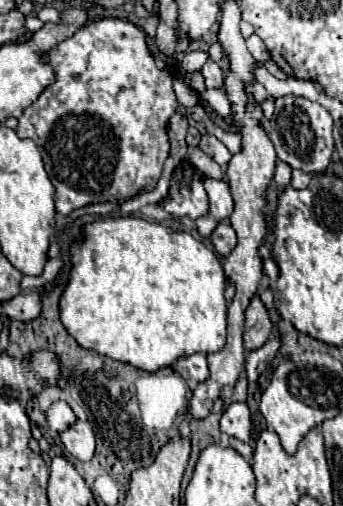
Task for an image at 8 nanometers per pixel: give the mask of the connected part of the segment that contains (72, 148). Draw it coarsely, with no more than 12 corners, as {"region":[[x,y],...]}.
{"region":[[130,21],[46,61],[18,119],[60,215],[152,191],[178,109]]}

